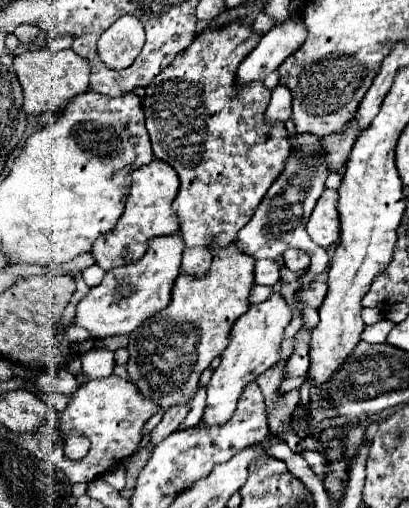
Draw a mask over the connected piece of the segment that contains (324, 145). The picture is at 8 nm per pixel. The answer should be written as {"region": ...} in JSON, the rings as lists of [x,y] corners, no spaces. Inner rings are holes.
{"region":[[[354,114],[354,118],[346,124],[344,130],[320,140],[320,148],[324,152],[322,158],[326,158],[326,164],[330,166],[330,170],[338,170],[338,172],[342,170],[342,166],[348,160],[348,154],[356,142],[358,132],[360,132],[358,130],[358,116]]]}

